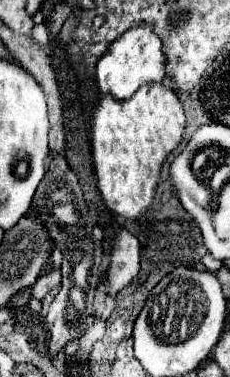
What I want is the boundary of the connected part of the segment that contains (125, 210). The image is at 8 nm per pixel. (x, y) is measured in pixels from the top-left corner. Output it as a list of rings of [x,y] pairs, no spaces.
[[[159,82],[143,84],[131,100],[99,96],[91,110],[91,150],[97,188],[113,214],[135,220],[151,206],[161,164],[181,142],[183,130],[183,106],[177,94]]]

